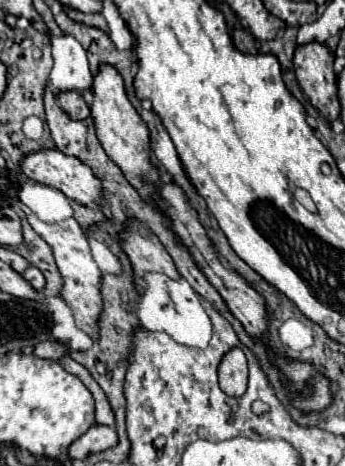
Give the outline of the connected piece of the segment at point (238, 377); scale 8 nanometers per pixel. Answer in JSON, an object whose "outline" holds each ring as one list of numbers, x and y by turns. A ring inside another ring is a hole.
{"outline":[[234,348,224,354,218,366,218,376,220,376,220,388,228,396,242,396,246,392,248,366,246,366,246,356,240,348]]}

